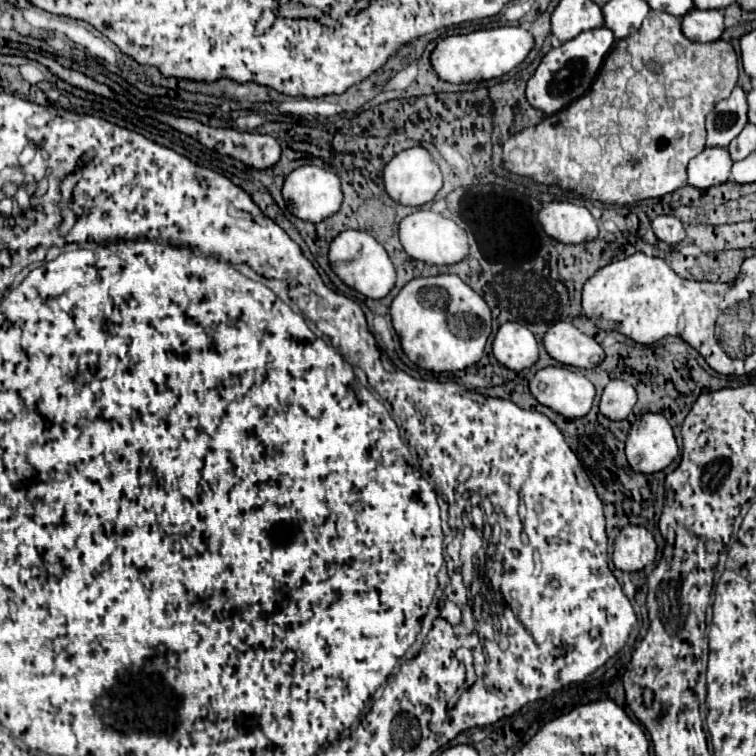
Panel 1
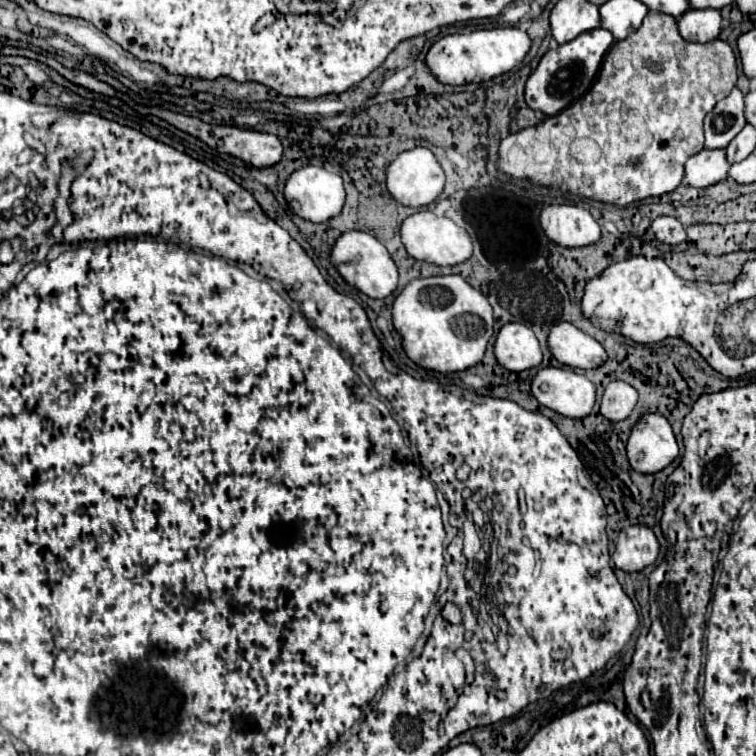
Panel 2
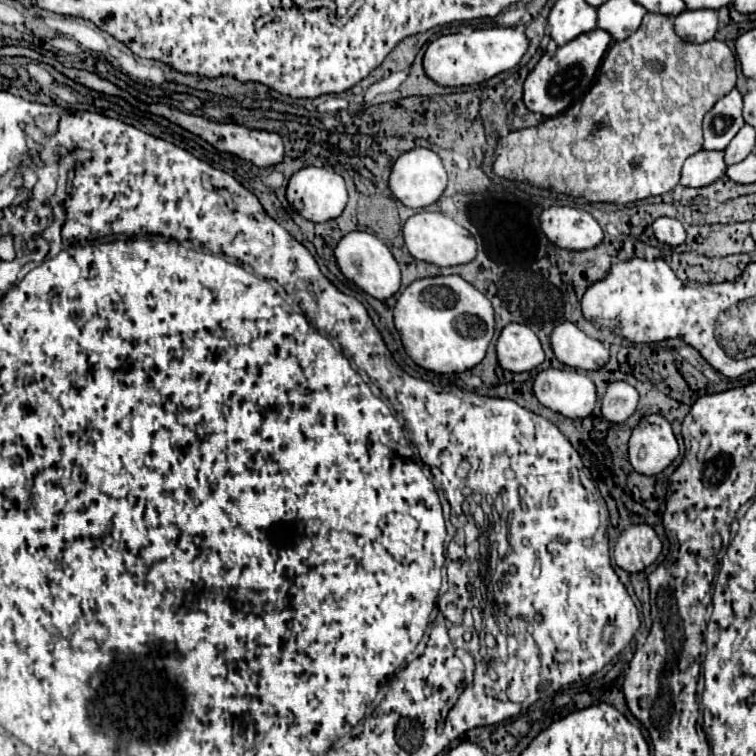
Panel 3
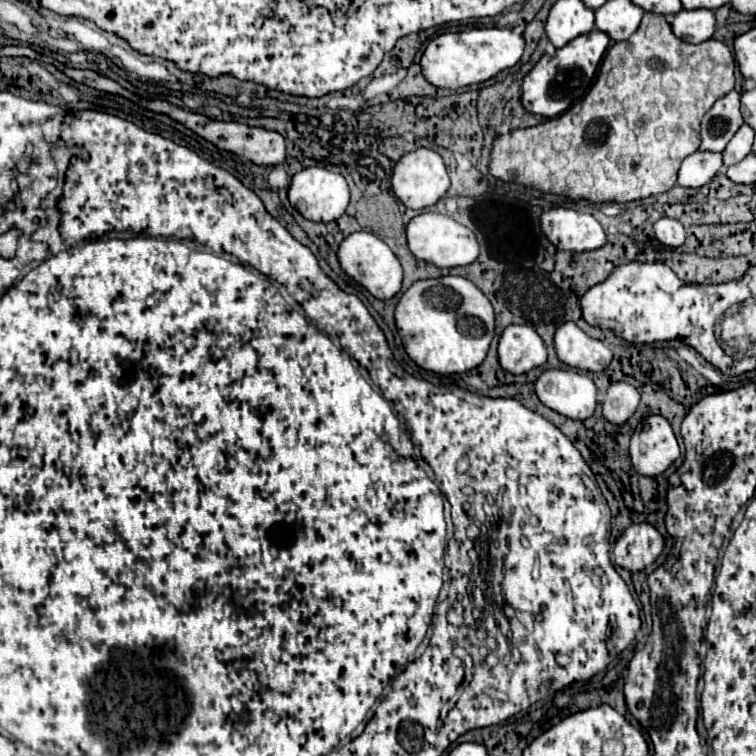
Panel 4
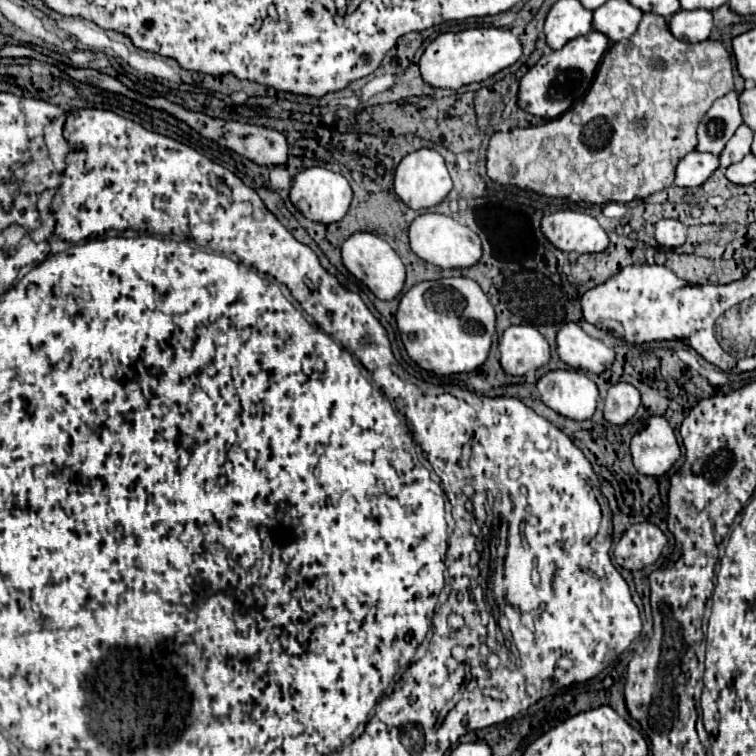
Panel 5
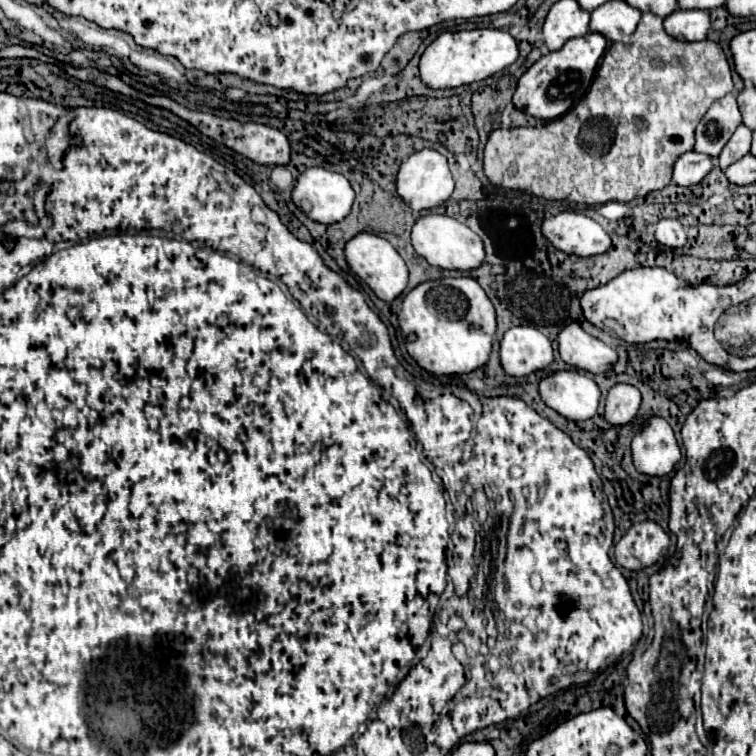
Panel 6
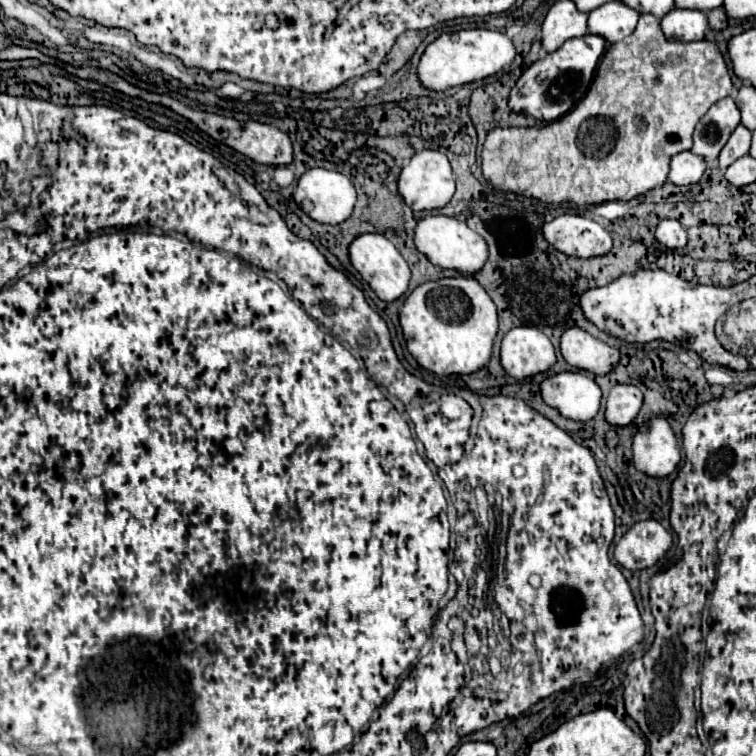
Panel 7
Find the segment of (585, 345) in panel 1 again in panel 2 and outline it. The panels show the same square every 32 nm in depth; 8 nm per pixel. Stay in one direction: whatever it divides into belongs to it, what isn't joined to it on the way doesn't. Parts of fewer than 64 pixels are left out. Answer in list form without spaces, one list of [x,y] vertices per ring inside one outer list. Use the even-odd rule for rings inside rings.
[[[560,322],[550,330],[548,350],[560,364],[582,370],[598,368],[608,358],[600,342],[586,336],[570,322]]]

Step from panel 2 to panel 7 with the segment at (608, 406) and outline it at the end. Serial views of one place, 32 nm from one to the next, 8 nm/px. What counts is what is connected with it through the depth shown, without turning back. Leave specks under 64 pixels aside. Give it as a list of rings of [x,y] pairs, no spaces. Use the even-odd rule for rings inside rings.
[[[616,384],[606,398],[606,420],[614,426],[628,426],[642,406],[642,392],[632,384]]]

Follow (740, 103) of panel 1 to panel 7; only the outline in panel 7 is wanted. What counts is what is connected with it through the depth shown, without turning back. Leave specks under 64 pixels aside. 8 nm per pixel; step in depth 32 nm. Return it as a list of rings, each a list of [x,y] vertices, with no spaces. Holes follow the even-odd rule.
[[[726,96],[712,104],[712,108],[700,118],[694,130],[692,152],[706,160],[716,160],[730,134],[740,124],[740,110],[732,96]]]

